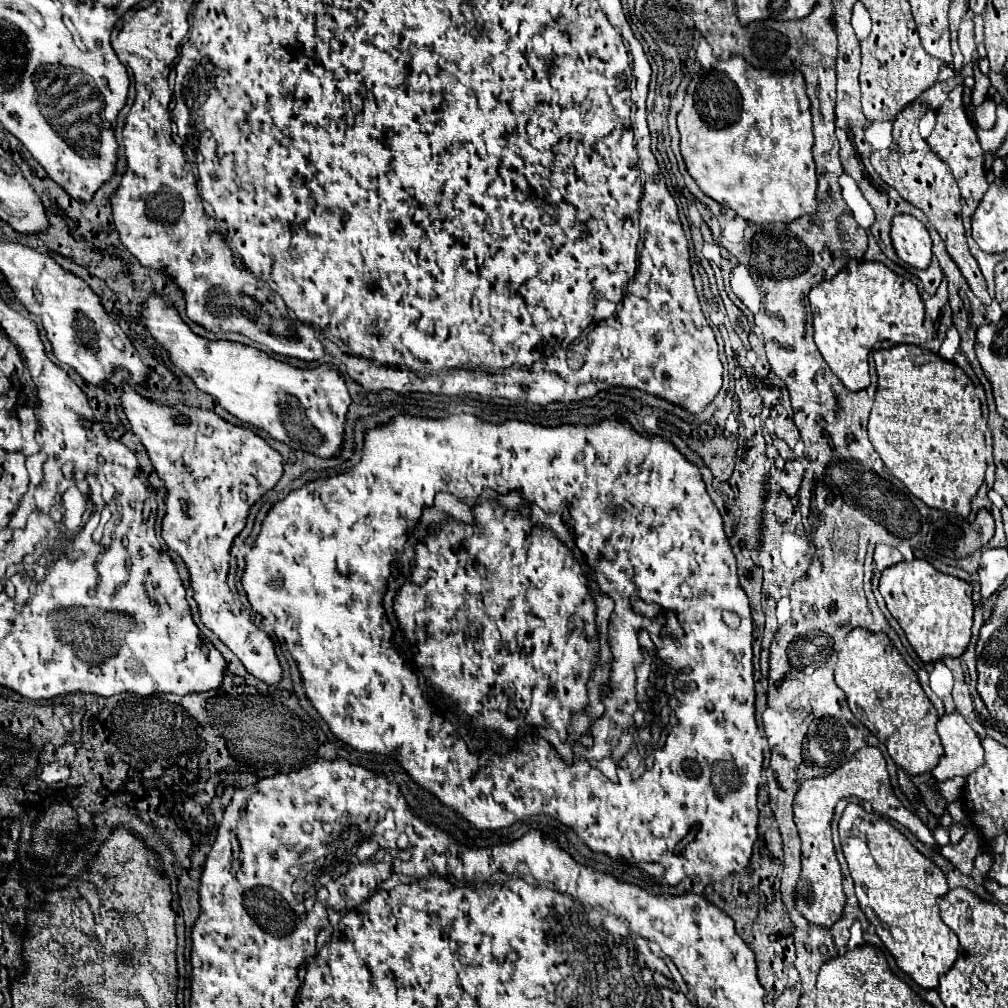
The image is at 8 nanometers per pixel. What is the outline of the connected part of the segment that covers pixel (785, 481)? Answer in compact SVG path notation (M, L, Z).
M781 457L775 460L776 467L782 471L781 484L788 496L798 494L804 476L804 467L798 459L785 461Z

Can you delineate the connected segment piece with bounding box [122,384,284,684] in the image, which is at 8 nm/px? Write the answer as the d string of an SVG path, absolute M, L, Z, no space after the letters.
M124 384L124 396L122 396L124 412L132 424L132 432L142 440L146 446L146 452L160 476L160 480L166 486L166 508L168 514L162 522L162 538L166 540L168 548L182 556L190 570L192 588L194 588L194 600L200 608L200 618L206 628L210 628L244 664L244 668L256 676L258 680L266 684L278 684L282 680L282 666L278 662L278 656L274 652L274 642L270 636L260 630L252 620L246 608L236 602L228 588L228 562L226 556L230 554L230 548L234 544L234 538L244 530L248 510L254 506L256 500L260 500L268 490L272 490L284 472L284 458L280 452L270 448L264 438L260 438L254 430L244 426L234 426L226 420L222 420L218 414L210 410L190 408L186 404L170 406L158 406L148 400L144 400L138 392L134 392L128 384Z

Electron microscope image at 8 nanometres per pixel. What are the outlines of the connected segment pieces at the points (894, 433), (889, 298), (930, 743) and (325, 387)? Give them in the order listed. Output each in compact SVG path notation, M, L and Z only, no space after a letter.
M900 344L894 348L874 352L878 390L868 420L870 442L880 454L890 472L924 504L936 510L956 512L960 516L970 514L970 500L984 484L986 472L986 422L982 418L980 400L972 380L954 362L940 358L938 354L920 346Z
M848 262L844 270L840 270L832 280L820 282L820 286L814 286L808 294L812 318L814 318L814 342L824 356L830 370L842 380L842 384L852 390L864 390L870 384L868 374L868 352L870 348L880 340L890 340L892 328L896 326L902 336L914 334L922 322L924 322L924 304L918 294L918 288L914 282L894 274L890 268L886 268L880 262Z
M854 628L838 654L834 678L838 688L844 690L856 720L860 720L888 748L896 766L904 768L910 776L930 772L936 766L944 752L936 732L938 714L924 694L916 672L902 660L884 632L876 634L866 628Z
M156 294L142 308L142 322L154 340L170 352L170 360L184 370L194 384L220 402L230 414L246 424L270 432L272 438L294 450L318 458L336 458L344 444L344 422L350 406L350 394L344 378L334 364L322 364L314 370L294 368L258 348L238 342L210 342L190 332L188 324L168 302Z

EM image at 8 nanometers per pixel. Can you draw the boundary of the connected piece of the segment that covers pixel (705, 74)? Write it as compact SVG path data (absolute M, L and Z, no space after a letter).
M742 56L718 60L712 70L702 70L692 76L684 106L678 112L678 132L686 170L700 190L718 204L732 208L748 222L792 222L804 214L816 212L810 100L800 70L772 72L754 68Z

